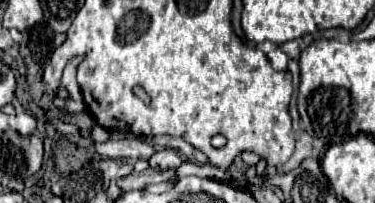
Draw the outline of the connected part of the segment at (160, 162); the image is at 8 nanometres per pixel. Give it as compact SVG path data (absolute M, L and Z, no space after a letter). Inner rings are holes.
M164 148L164 150L158 150L152 154L152 158L148 160L150 162L150 168L156 168L156 170L166 170L166 168L178 168L182 164L182 158L176 150L172 148Z

